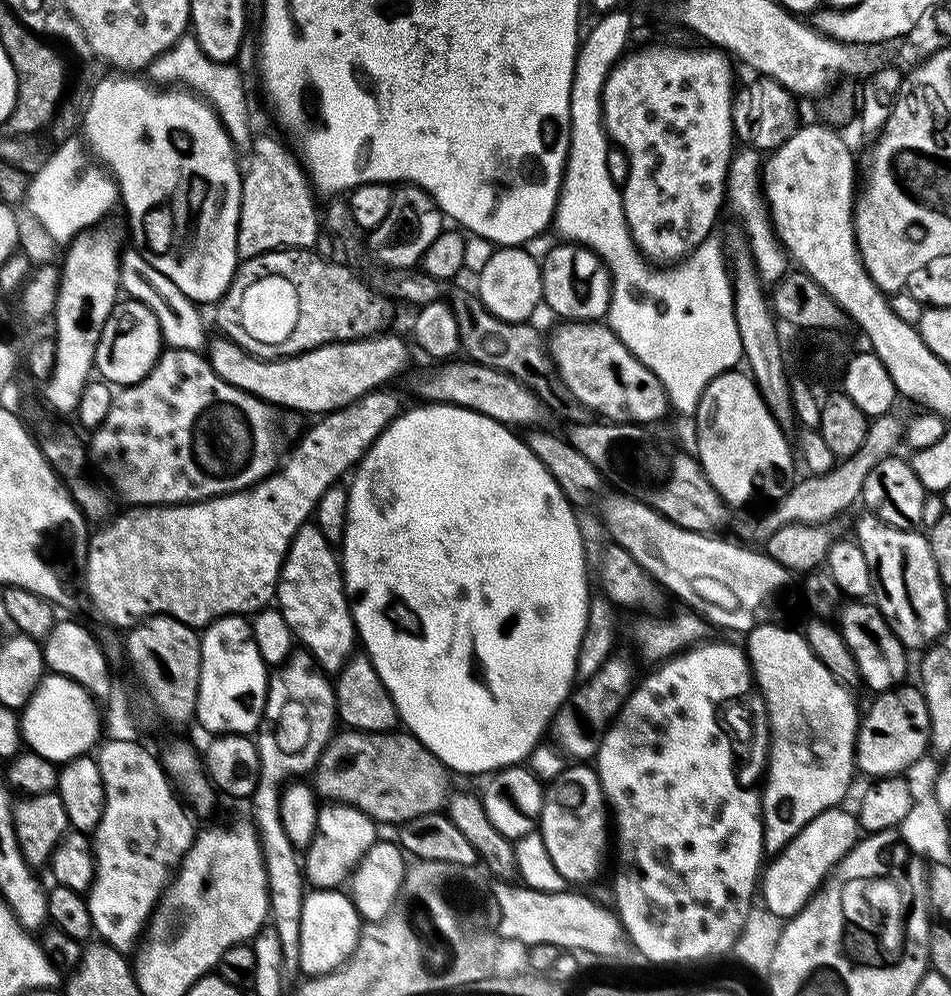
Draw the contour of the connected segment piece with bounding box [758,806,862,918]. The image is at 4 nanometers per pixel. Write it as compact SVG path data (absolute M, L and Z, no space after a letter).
M843 807L827 808L818 814L793 840L783 845L781 852L763 865L758 880L758 896L763 907L783 918L791 918L807 906L809 900L820 890L829 872L846 853L855 846L862 829L857 817L843 812Z

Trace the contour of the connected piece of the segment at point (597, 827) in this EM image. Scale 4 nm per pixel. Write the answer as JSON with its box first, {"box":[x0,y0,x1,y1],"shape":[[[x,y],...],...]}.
{"box":[538,762,610,886],"shape":[[[584,762],[565,767],[564,772],[547,785],[538,833],[555,870],[566,882],[573,880],[576,883],[573,885],[584,886],[580,884],[599,874],[604,851],[610,848],[610,813],[595,767]]]}

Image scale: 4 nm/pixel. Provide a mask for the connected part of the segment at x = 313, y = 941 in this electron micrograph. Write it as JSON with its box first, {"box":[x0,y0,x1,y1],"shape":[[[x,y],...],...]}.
{"box":[301,888,361,978],"shape":[[[317,888],[309,891],[302,902],[301,973],[311,978],[336,971],[354,954],[361,927],[360,911],[347,891],[336,888]]]}

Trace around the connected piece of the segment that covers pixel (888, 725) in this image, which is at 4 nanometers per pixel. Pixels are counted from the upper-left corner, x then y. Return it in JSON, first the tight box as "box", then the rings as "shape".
{"box":[856,695,931,778],"shape":[[[873,695],[868,713],[863,713],[856,729],[856,766],[868,778],[904,774],[912,763],[922,759],[930,748],[931,730],[929,701],[920,696]]]}

